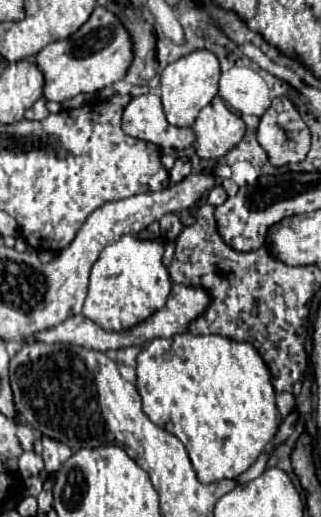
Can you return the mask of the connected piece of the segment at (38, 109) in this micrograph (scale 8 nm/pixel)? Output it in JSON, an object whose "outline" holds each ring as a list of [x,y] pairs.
{"outline":[[[38,99],[26,113],[24,113],[24,117],[26,119],[36,119],[36,121],[40,121],[40,119],[44,119],[44,117],[48,117],[48,109],[46,109],[46,101],[44,99]]]}

